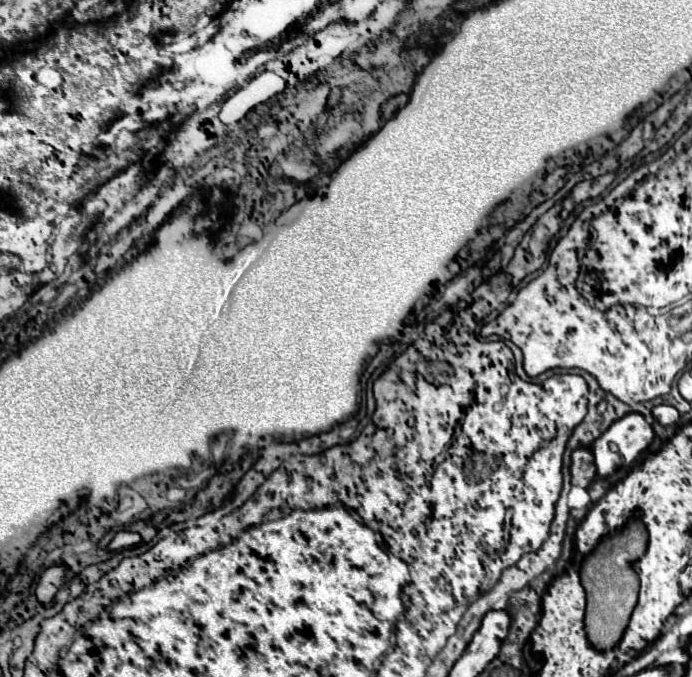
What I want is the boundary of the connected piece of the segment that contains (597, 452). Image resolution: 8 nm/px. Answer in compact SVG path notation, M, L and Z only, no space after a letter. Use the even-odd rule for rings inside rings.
M627 414L613 422L591 446L597 476L607 478L621 466L629 466L653 440L653 428L641 414Z

